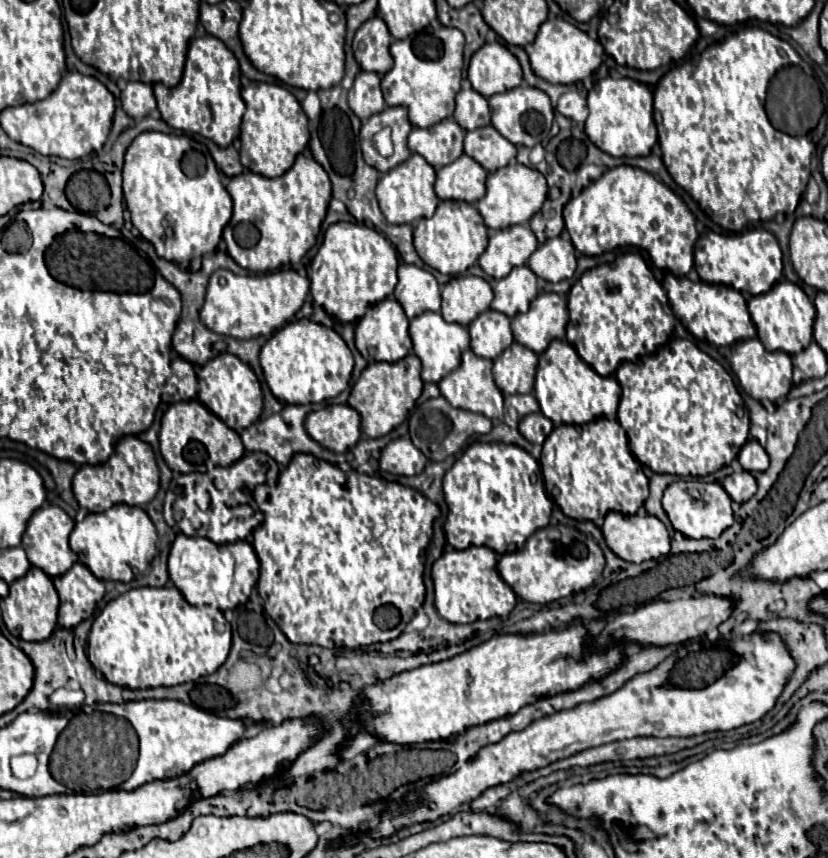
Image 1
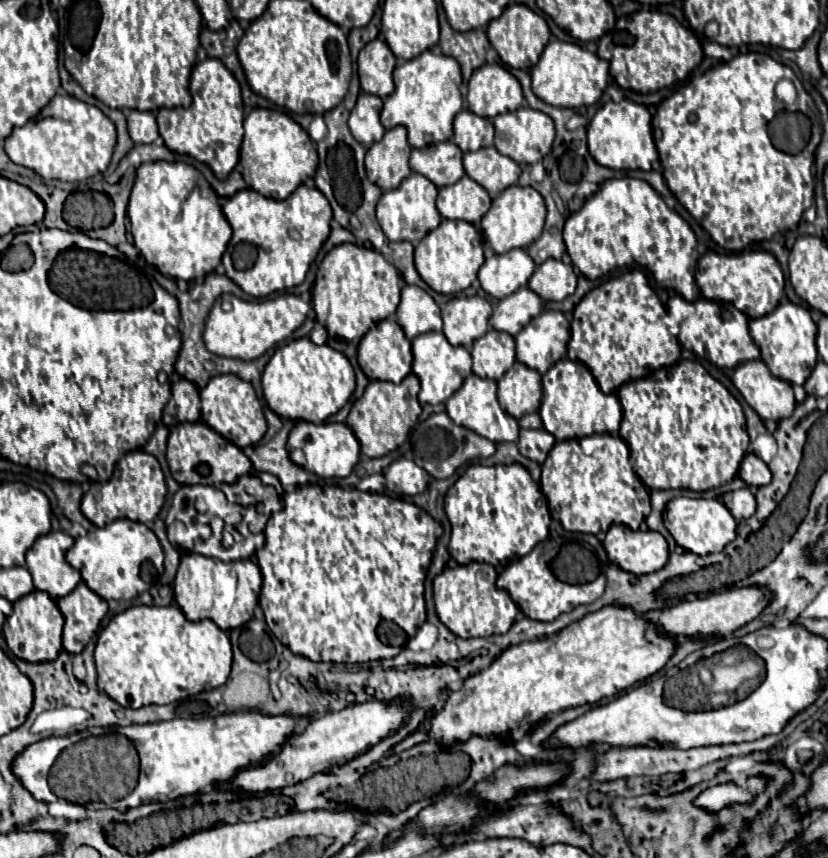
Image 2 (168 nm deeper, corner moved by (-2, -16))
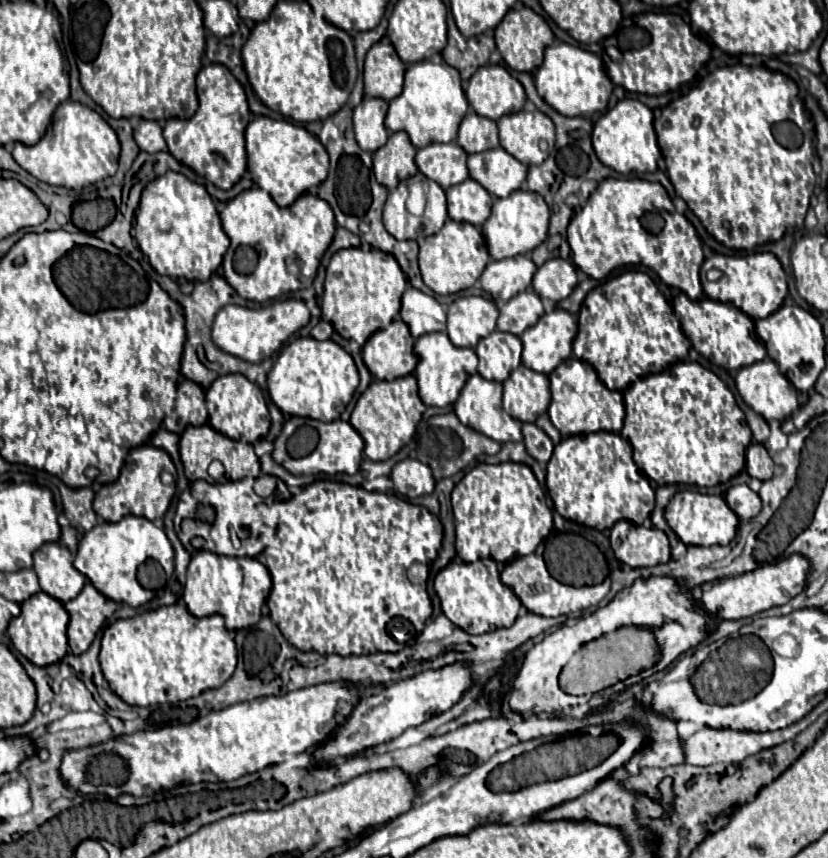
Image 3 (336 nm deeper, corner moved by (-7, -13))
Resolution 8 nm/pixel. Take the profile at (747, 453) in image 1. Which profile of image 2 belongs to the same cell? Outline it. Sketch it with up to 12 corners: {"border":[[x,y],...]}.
{"border":[[747,454],[739,476],[749,486],[767,486],[771,470],[755,456]]}

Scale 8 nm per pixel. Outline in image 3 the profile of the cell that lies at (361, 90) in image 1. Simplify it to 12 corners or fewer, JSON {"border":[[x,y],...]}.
{"border":[[364,97],[354,109],[360,149],[374,153],[386,143],[388,101]]}

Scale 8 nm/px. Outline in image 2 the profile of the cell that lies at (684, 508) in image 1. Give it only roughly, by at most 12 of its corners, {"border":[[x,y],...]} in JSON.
{"border":[[669,500],[665,528],[697,556],[721,552],[737,522],[719,500]]}

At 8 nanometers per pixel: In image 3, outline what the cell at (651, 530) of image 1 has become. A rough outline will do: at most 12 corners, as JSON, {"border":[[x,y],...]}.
{"border":[[630,521],[612,527],[616,559],[630,567],[668,563],[660,529]]}

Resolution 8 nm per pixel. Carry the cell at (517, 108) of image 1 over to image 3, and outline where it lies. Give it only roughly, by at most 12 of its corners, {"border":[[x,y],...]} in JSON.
{"border":[[542,111],[498,119],[500,147],[524,165],[554,151]]}

